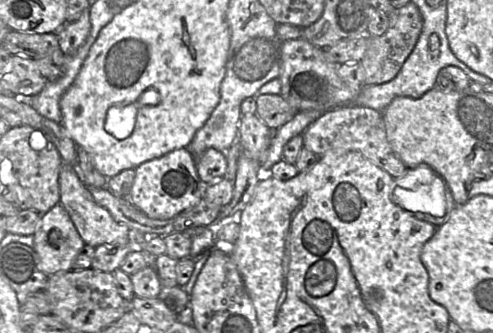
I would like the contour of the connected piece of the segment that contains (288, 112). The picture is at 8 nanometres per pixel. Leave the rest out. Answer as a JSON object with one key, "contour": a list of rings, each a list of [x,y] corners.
{"contour":[[[259,94],[255,100],[256,115],[272,130],[277,130],[299,112],[281,95]]]}

